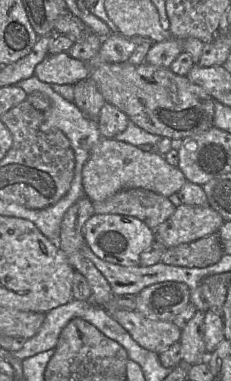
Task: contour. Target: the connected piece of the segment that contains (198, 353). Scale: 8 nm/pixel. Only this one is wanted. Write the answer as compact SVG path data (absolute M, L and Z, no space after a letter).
M197 310L194 317L181 330L182 362L194 365L202 362L207 353L204 342L204 312Z

